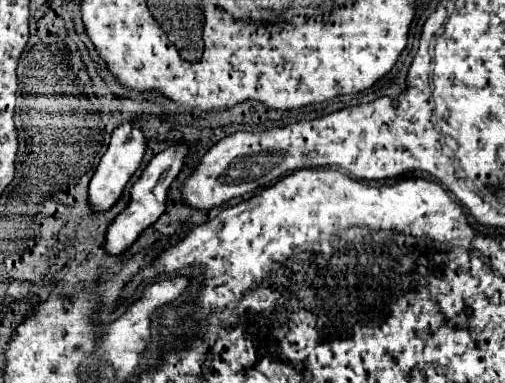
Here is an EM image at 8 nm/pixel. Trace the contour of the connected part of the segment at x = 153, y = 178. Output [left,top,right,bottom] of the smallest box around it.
[106,144,188,254]

